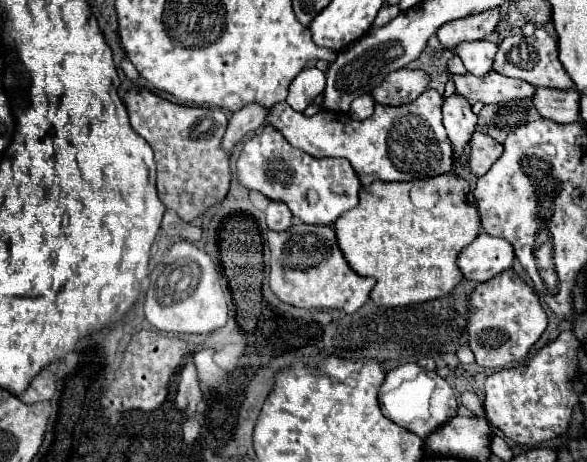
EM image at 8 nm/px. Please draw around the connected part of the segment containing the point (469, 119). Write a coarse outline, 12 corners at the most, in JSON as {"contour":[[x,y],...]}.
{"contour":[[460,95],[444,99],[444,127],[456,161],[476,127],[476,115]]}

